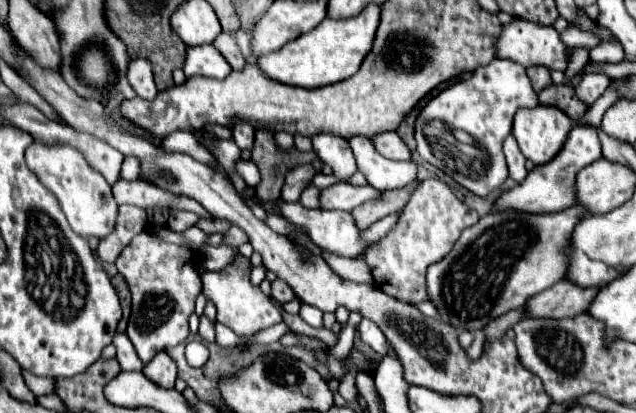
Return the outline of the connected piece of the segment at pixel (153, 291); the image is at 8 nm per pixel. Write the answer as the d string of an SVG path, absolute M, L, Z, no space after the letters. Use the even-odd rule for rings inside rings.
M149 224L133 242L121 252L117 270L125 278L131 292L131 318L127 336L133 342L139 358L147 364L157 352L173 348L189 336L189 316L195 310L195 298L201 294L201 274L197 264L199 252L187 244L163 242L157 232L171 230L169 226Z

